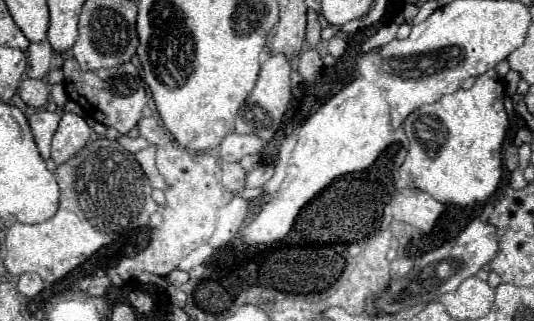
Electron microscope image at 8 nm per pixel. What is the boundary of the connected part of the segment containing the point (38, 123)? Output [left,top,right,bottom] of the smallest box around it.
[28,84,69,161]

